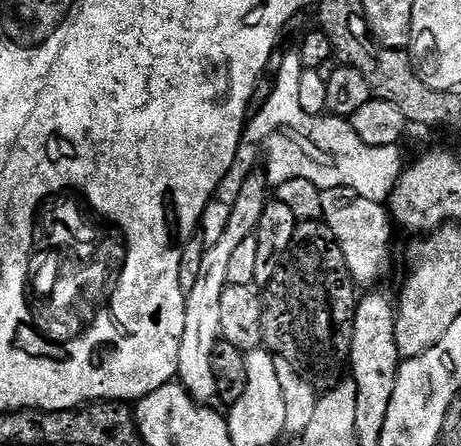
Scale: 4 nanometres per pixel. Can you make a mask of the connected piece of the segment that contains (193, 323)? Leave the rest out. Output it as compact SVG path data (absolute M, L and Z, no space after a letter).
M254 172L243 184L239 196L235 196L233 205L228 207L229 219L226 220L221 235L213 243L205 246L205 255L199 264L199 276L195 280L195 285L191 287L191 292L185 295L183 340L179 344L179 360L175 364L175 374L186 392L198 404L209 404L217 398L213 355L217 353L217 343L222 341L221 301L223 292L229 285L227 267L231 261L231 255L235 253L235 248L239 248L239 244L243 244L243 240L256 235L259 220L263 220L263 208L269 201L271 201L271 194L267 189L266 175Z

